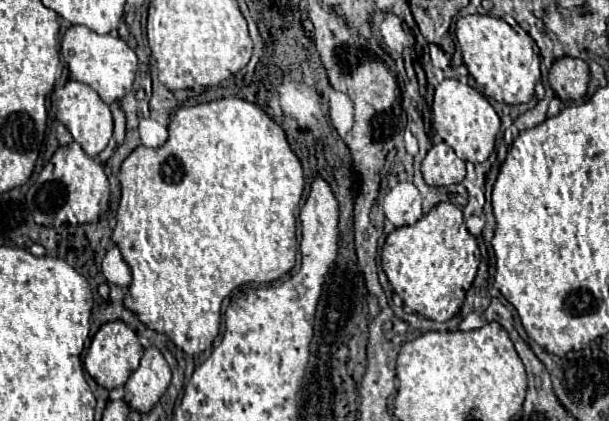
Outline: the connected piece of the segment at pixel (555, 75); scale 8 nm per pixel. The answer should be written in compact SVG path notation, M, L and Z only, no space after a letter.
M566 55L556 59L548 73L550 87L562 101L582 99L586 95L588 77L590 77L590 71L588 71L586 61L566 57Z

